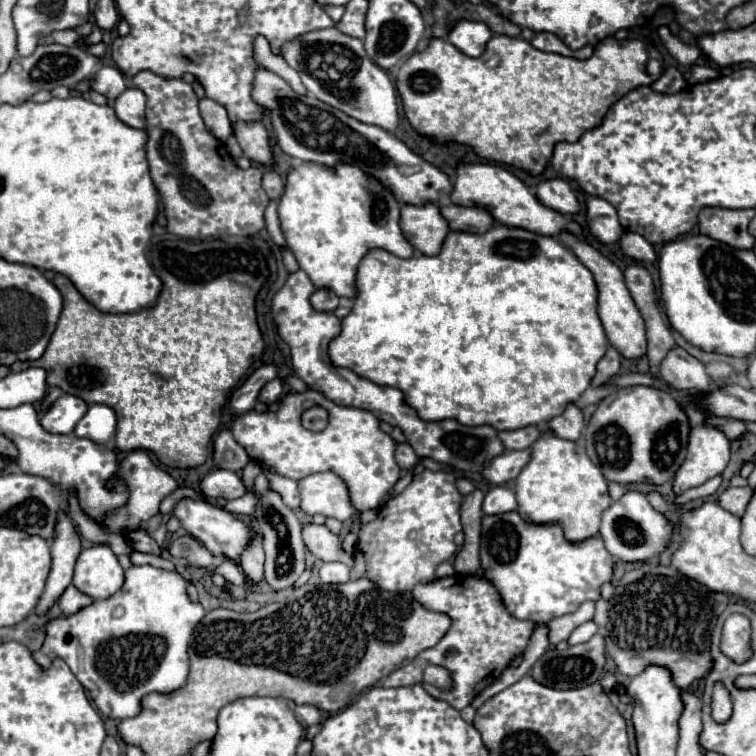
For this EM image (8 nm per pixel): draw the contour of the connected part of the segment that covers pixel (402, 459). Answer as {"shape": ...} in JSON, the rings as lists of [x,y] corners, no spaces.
{"shape":[[[401,442],[395,446],[395,460],[403,470],[411,470],[419,462],[419,458],[415,456],[413,448],[407,442]]]}

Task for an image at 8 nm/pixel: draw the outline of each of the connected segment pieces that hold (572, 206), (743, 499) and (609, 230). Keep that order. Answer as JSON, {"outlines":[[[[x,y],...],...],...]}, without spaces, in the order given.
{"outlines":[[[[551,178],[551,180],[541,180],[537,184],[535,196],[539,202],[551,210],[557,210],[561,214],[575,214],[579,210],[579,202],[571,186],[561,180],[561,178]]],[[[743,486],[743,488],[725,488],[719,494],[717,502],[719,502],[721,508],[725,508],[727,512],[731,512],[731,514],[741,518],[745,514],[745,508],[747,508],[749,500],[751,500],[751,494],[753,494],[753,490],[749,486]]],[[[589,196],[585,200],[585,206],[587,206],[587,228],[591,236],[603,244],[617,242],[623,234],[617,210],[607,200],[595,196]]]]}

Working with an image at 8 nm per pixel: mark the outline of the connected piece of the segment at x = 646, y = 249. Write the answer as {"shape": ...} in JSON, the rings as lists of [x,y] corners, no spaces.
{"shape":[[[626,231],[621,238],[621,250],[635,261],[654,263],[657,260],[657,252],[653,246],[636,232]]]}

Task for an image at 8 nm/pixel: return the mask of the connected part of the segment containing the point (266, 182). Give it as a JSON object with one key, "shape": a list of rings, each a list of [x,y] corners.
{"shape":[[[269,170],[269,172],[263,174],[263,190],[267,192],[269,198],[279,200],[279,196],[283,192],[283,182],[281,182],[281,176],[275,170]]]}

